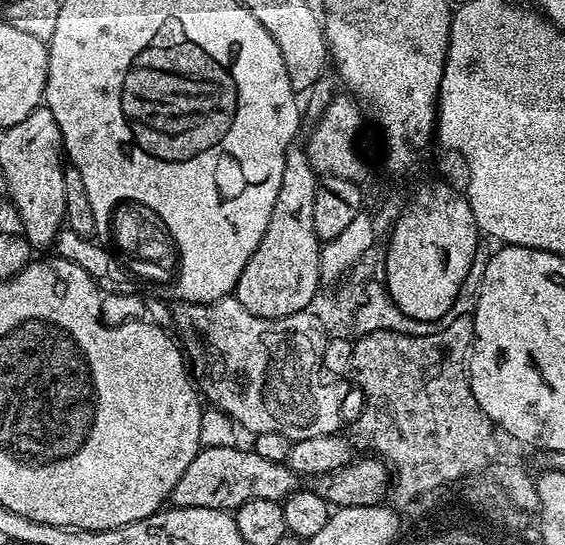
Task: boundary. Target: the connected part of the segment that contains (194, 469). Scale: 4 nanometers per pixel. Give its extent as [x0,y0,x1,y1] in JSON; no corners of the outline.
[170,447,297,511]

